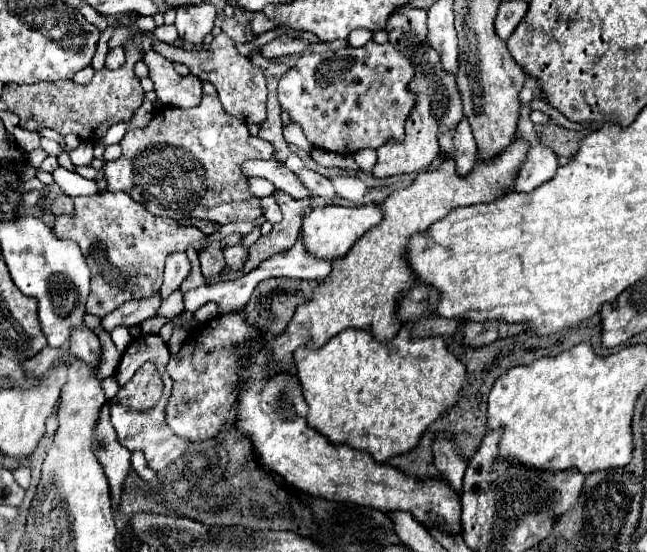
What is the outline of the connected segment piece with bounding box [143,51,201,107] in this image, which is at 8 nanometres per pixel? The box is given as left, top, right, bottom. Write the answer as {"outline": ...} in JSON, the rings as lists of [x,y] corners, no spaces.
{"outline":[[[147,51],[145,57],[143,57],[143,63],[149,67],[149,77],[151,81],[155,83],[155,93],[157,93],[157,99],[163,103],[163,105],[169,105],[169,107],[195,107],[199,101],[201,101],[201,79],[197,75],[177,75],[175,69],[173,69],[173,63],[167,61],[165,57],[157,55],[155,51]]]}

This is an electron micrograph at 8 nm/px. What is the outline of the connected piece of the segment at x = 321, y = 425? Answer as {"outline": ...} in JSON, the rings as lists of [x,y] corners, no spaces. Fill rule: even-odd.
{"outline":[[[403,325],[399,329],[399,333],[389,341],[389,343],[381,343],[377,341],[369,331],[365,329],[345,329],[341,333],[337,333],[335,337],[331,337],[323,347],[319,349],[297,349],[295,351],[295,369],[297,369],[297,377],[299,377],[299,383],[301,383],[301,389],[303,389],[303,397],[309,405],[309,413],[307,413],[307,425],[313,427],[315,431],[319,431],[321,435],[325,435],[329,439],[329,443],[337,443],[337,445],[347,445],[355,451],[365,451],[369,453],[375,461],[379,463],[385,463],[389,457],[395,457],[395,455],[401,455],[409,449],[413,449],[419,441],[419,437],[423,435],[423,431],[437,419],[441,417],[459,397],[459,391],[461,391],[461,385],[465,383],[467,379],[467,373],[465,373],[465,365],[453,355],[447,351],[447,345],[443,341],[443,337],[437,337],[437,335],[431,335],[431,337],[413,337],[411,335],[411,325]]]}

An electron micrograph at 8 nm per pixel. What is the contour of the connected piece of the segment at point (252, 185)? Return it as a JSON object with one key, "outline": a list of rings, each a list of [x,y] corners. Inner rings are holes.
{"outline":[[[251,177],[249,181],[249,191],[255,195],[255,197],[267,197],[275,191],[275,187],[267,181],[267,179],[259,179],[259,177]]]}

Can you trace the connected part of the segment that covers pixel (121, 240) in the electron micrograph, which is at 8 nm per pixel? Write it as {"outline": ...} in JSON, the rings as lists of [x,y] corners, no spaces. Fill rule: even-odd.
{"outline":[[[103,191],[91,197],[75,197],[73,203],[75,203],[75,213],[69,215],[67,225],[55,225],[53,231],[61,239],[75,241],[81,247],[87,267],[91,271],[91,293],[87,297],[85,311],[97,317],[105,317],[113,313],[115,309],[119,309],[123,303],[131,299],[141,299],[141,297],[149,297],[157,293],[163,283],[165,257],[175,251],[185,251],[187,247],[197,249],[199,243],[205,239],[205,233],[201,233],[197,227],[181,225],[179,221],[169,219],[169,217],[155,217],[145,207],[135,203],[127,193],[121,193],[121,191],[117,193]]]}

